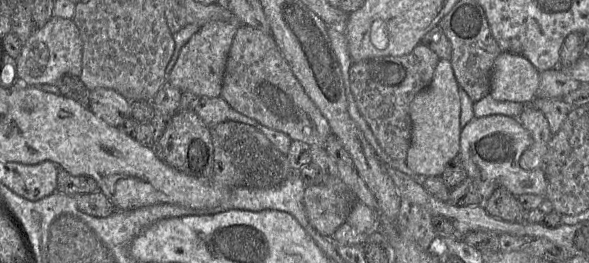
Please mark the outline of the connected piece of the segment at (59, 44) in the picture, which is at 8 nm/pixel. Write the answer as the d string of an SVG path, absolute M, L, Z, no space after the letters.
M53 16L43 27L35 28L22 45L16 59L21 85L56 84L64 76L80 77L82 72L82 41L73 20Z

